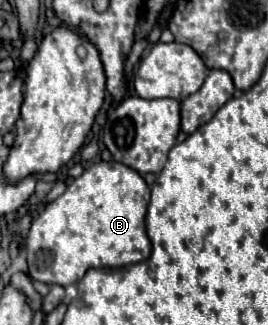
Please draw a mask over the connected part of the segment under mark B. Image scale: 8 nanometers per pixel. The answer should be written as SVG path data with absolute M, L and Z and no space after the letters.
M118 161L90 165L32 221L26 241L30 275L64 287L84 277L90 267L124 267L146 261L152 251L146 235L148 201L150 187L132 167Z

